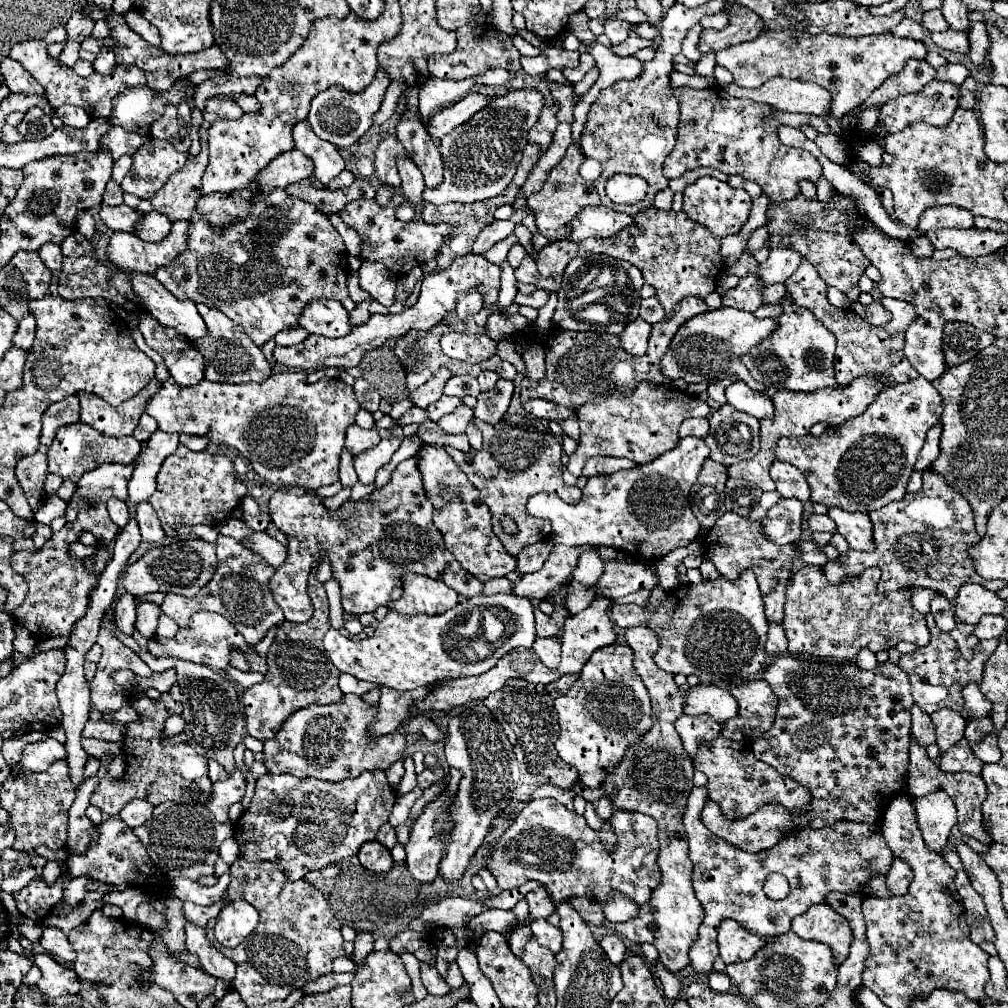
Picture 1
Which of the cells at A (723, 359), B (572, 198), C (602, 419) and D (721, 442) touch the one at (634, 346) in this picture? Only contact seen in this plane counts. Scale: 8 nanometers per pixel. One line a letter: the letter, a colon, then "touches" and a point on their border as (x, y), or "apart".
A: apart
B: apart
C: apart
D: apart

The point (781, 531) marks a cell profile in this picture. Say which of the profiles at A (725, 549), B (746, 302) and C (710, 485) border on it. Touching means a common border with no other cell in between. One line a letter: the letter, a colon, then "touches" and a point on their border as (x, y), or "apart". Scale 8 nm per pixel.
A: touches (774, 540)
B: apart
C: apart

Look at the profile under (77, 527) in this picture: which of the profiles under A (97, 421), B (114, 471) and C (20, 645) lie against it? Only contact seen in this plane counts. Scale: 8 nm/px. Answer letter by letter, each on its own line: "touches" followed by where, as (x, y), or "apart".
A: apart
B: touches (86, 508)
C: touches (27, 630)

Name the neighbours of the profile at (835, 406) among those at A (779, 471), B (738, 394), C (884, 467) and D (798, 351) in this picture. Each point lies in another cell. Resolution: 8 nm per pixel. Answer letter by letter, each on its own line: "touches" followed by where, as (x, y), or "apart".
A: touches (770, 476)
B: touches (773, 406)
C: touches (861, 413)
D: touches (803, 391)

